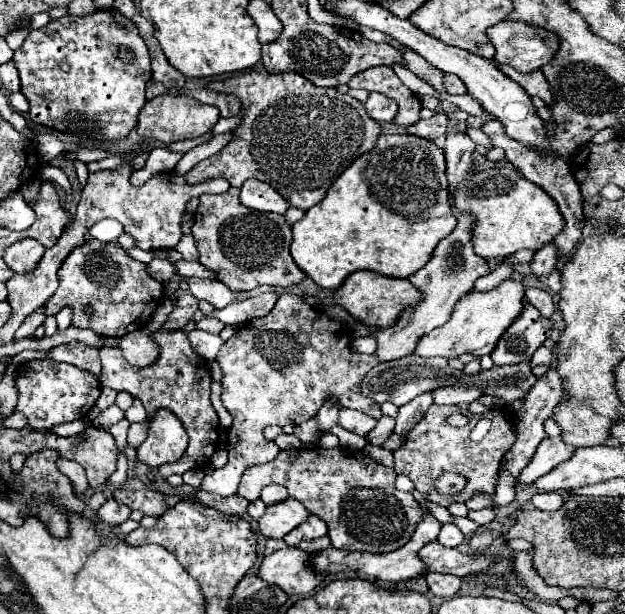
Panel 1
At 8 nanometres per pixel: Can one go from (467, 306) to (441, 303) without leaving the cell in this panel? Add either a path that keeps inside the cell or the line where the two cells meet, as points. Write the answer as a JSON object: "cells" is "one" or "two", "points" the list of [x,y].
{"cells":"two","points":[[414,353],[419,340],[425,334],[429,334],[431,330],[448,322],[455,304],[465,294],[476,289]]}

